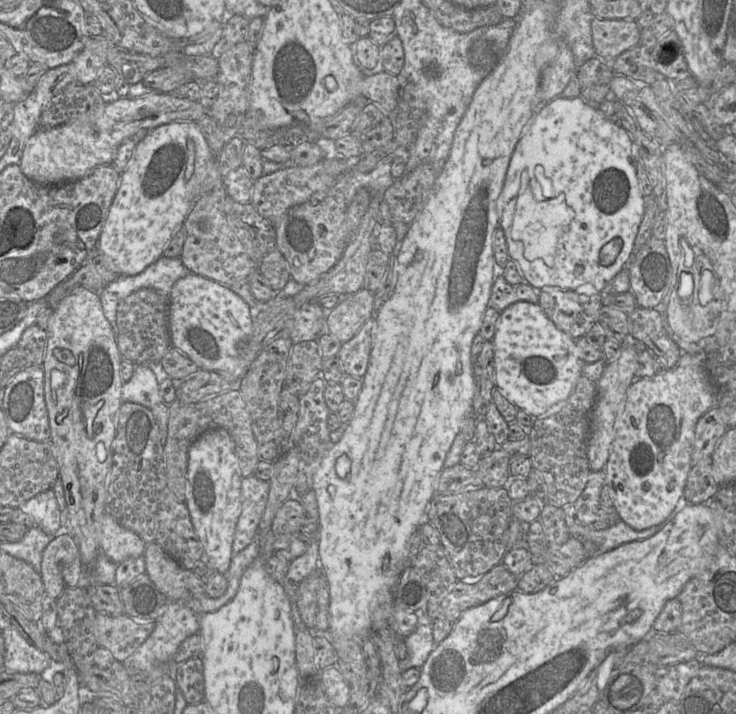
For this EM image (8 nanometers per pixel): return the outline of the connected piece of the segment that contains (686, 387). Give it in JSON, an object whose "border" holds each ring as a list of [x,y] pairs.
{"border":[[[682,353],[674,368],[658,371],[653,376],[636,378],[629,386],[604,472],[613,506],[620,519],[631,528],[645,530],[664,525],[679,508],[692,468],[696,424],[704,413],[718,405],[718,399],[716,387],[702,357],[688,353]]]}

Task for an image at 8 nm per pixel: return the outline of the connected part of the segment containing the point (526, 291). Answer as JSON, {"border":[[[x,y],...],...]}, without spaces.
{"border":[[[503,274],[496,276],[492,285],[489,306],[501,313],[517,301],[539,304],[539,292],[525,282],[510,284]]]}

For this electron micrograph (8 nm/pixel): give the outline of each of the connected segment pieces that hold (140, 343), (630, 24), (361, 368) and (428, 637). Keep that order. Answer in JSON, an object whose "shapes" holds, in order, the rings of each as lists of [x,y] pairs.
{"shapes":[[[[141,288],[118,305],[116,312],[117,335],[115,336],[121,361],[133,365],[157,364],[172,347],[169,334],[169,298],[152,288]]],[[[594,17],[591,33],[595,56],[608,63],[640,44],[641,29],[634,20]]],[[[375,318],[367,320],[353,338],[343,343],[337,356],[346,375],[363,378],[372,350]]],[[[422,613],[417,628],[408,636],[403,637],[408,655],[404,660],[398,660],[402,671],[411,667],[421,668],[435,647],[431,623],[432,620]]]]}

